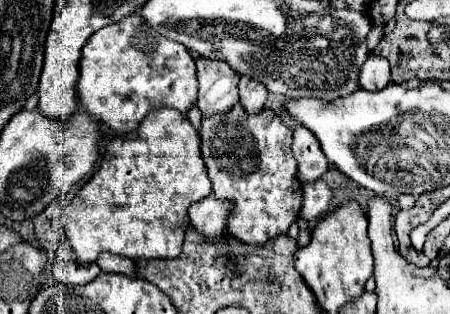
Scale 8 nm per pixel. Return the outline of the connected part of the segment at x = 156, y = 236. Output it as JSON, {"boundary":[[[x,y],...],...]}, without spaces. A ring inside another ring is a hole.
{"boundary":[[[153,109],[131,135],[113,137],[101,157],[95,175],[77,191],[69,205],[61,209],[61,221],[71,247],[81,263],[95,261],[101,251],[137,259],[173,259],[181,255],[185,229],[189,227],[187,209],[211,195],[211,181],[201,157],[201,137],[187,115],[177,109]]]}

